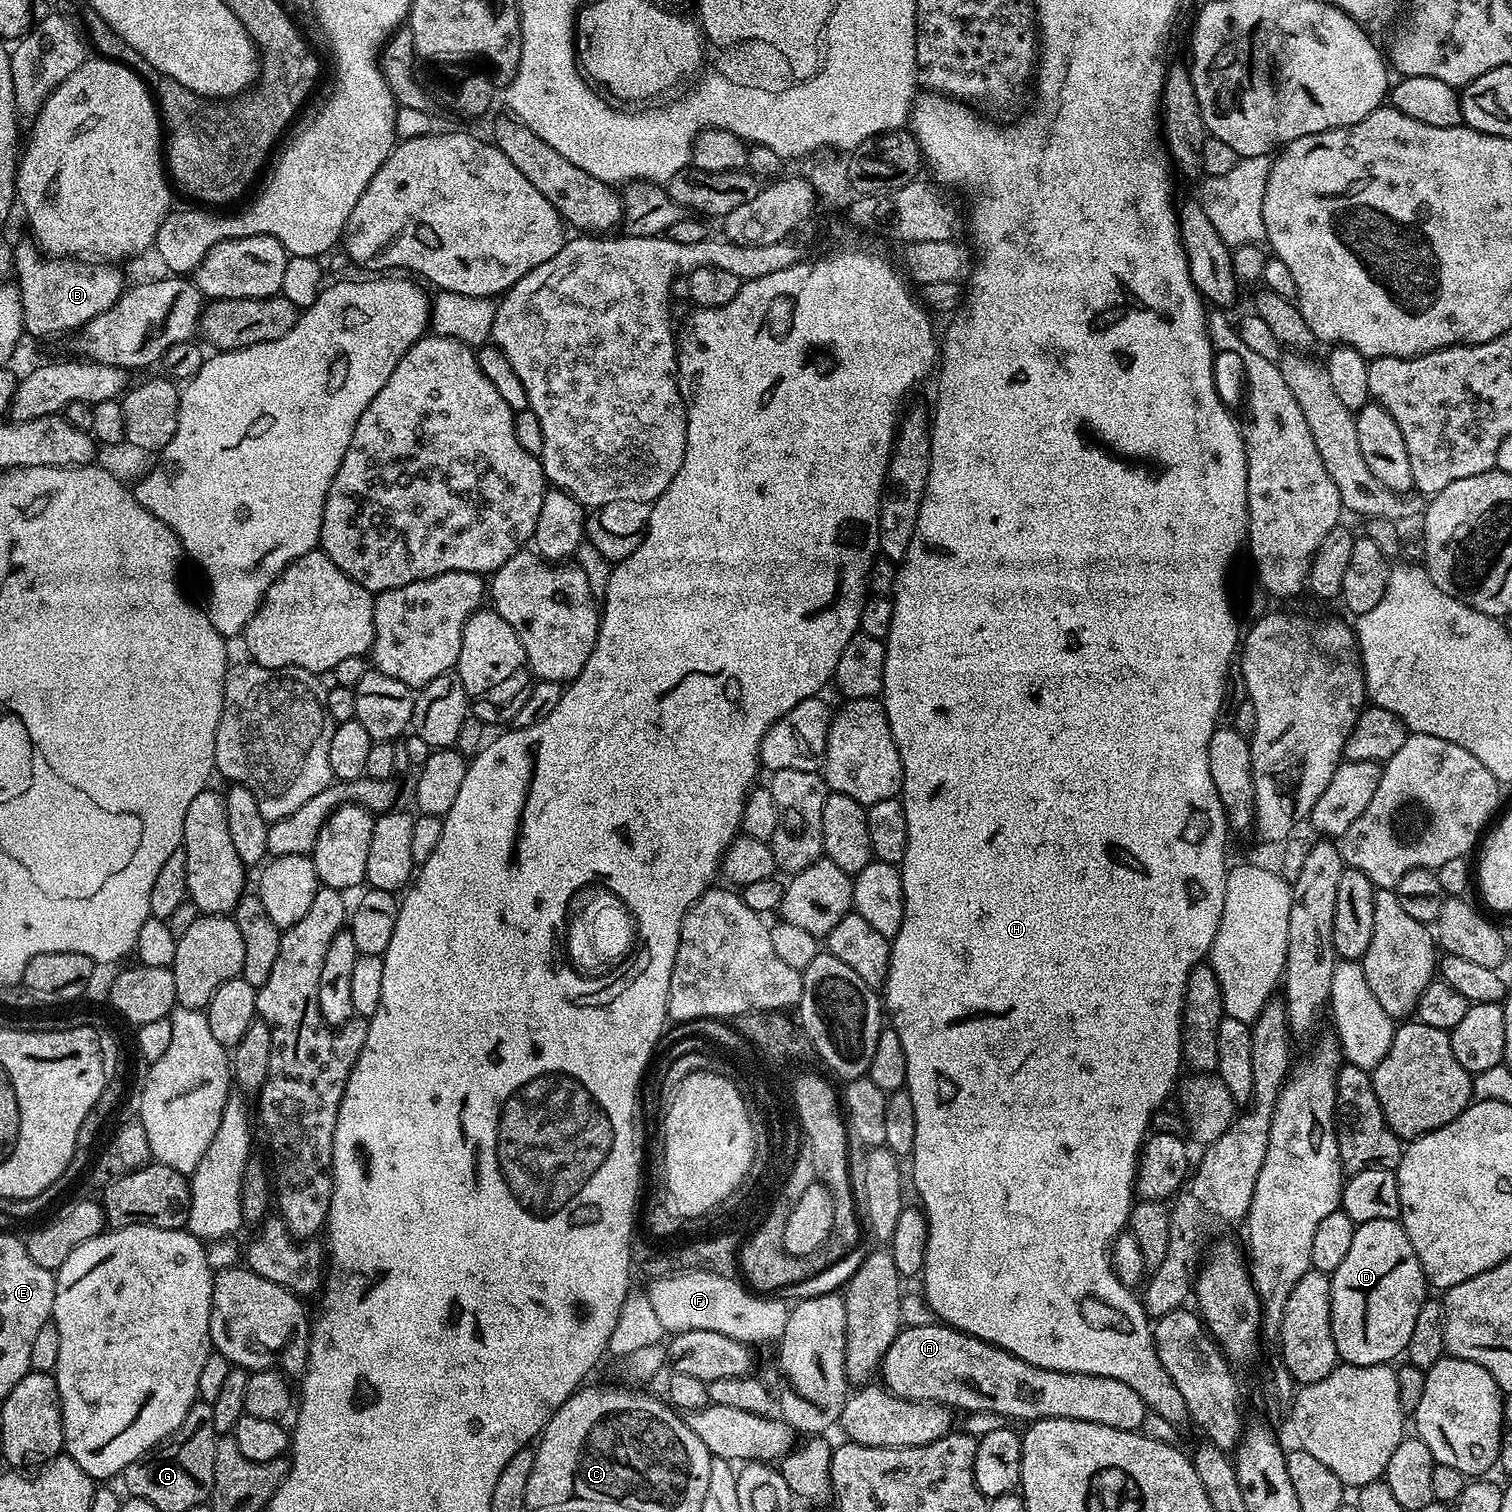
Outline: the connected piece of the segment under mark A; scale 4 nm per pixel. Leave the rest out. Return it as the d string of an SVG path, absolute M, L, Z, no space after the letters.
M943 1322L932 1324L916 1324L913 1328L901 1327L900 1333L890 1342L890 1350L886 1350L884 1361L880 1363L878 1372L884 1380L883 1387L900 1396L903 1400L919 1400L922 1404L942 1404L946 1408L959 1410L964 1414L974 1412L991 1412L993 1416L1012 1420L1048 1420L1049 1418L1070 1418L1082 1422L1098 1422L1102 1426L1110 1426L1114 1430L1135 1432L1143 1429L1144 1420L1150 1415L1150 1409L1143 1398L1134 1390L1134 1386L1126 1386L1118 1378L1106 1378L1098 1374L1078 1374L1077 1372L1059 1372L1046 1370L1033 1364L1027 1364L995 1348L976 1336L967 1336L957 1328L950 1328Z

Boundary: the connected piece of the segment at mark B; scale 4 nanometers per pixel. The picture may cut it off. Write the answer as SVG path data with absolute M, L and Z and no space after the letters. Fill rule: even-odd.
M28 238L20 245L17 243L14 248L14 280L20 289L25 333L29 337L75 333L83 324L114 306L126 290L124 276L116 268L119 267L108 262L49 258Z

